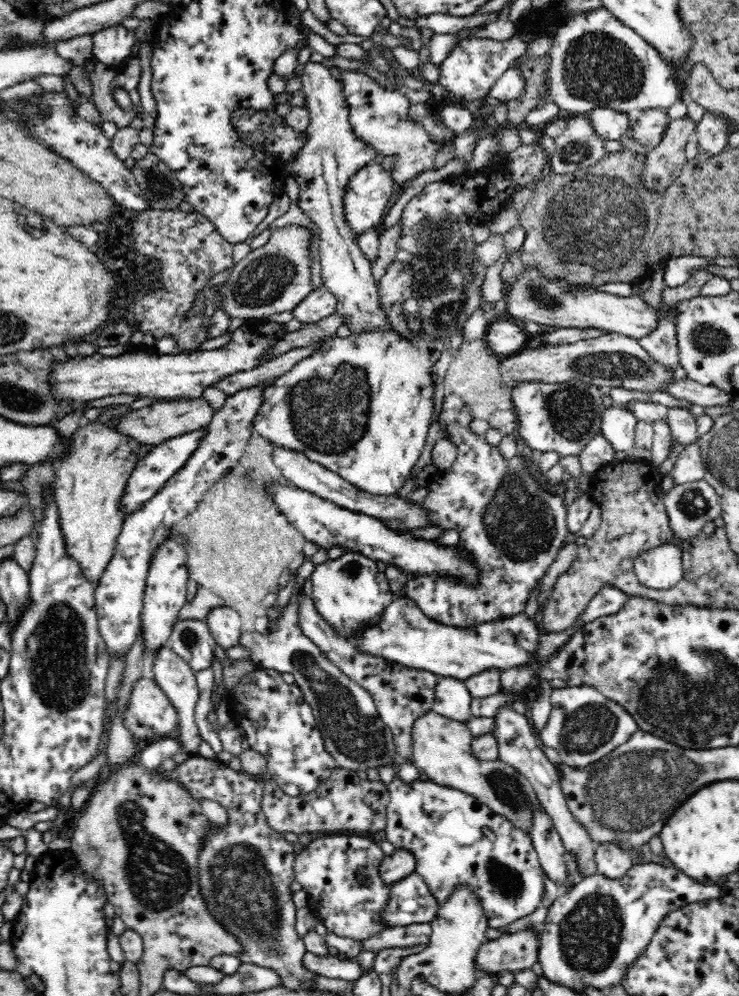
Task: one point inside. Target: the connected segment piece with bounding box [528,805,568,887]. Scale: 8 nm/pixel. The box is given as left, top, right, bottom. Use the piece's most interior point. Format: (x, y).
(547, 843)

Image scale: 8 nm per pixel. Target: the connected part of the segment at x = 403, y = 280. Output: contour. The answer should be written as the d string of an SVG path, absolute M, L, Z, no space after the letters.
M394 260L389 266L378 282L383 310L390 309L393 304L402 301L403 292L411 286L414 276L413 267L407 272L407 268L399 261Z

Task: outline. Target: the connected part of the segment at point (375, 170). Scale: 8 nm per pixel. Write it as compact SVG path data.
M380 163L368 164L360 168L350 179L343 196L343 214L345 214L343 217L353 230L353 234L360 235L368 229L381 225L384 208L388 204L388 199L394 195L396 188L398 186L391 177L390 171L385 170Z

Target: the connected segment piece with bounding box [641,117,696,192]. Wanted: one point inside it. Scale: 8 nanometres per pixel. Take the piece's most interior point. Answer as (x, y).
(663, 163)

